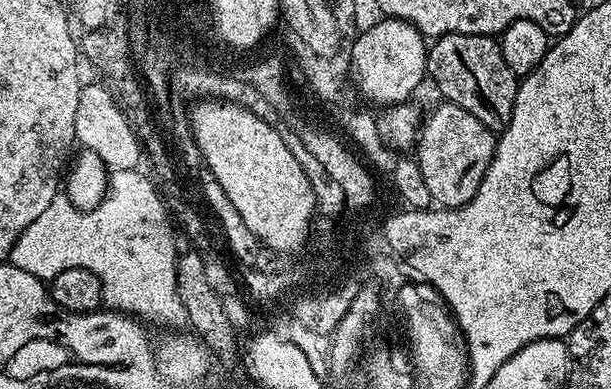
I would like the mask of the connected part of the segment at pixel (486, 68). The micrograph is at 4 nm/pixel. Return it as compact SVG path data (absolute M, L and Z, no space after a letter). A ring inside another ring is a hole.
M450 33L434 38L427 50L427 77L439 88L443 101L451 101L457 107L465 107L469 115L481 119L481 123L485 123L485 127L492 129L496 135L509 127L520 78L513 71L509 71L509 63L505 63L505 55L501 55L501 47L494 36Z

